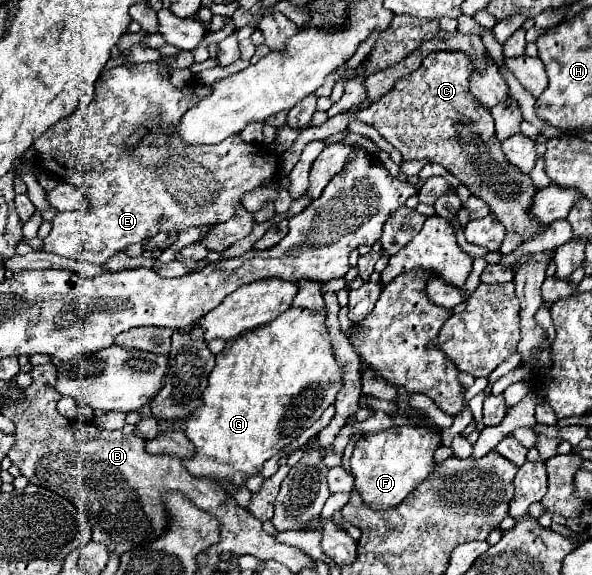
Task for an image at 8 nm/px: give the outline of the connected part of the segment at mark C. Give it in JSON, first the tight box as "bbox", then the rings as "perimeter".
{"bbox":[279,52,545,238],"perimeter":[[[431,52],[413,74],[397,80],[393,88],[369,108],[337,114],[317,128],[311,126],[301,130],[295,144],[279,158],[281,174],[287,176],[293,170],[307,142],[329,138],[345,130],[349,120],[355,118],[377,128],[379,134],[395,150],[399,150],[405,160],[427,158],[429,162],[441,164],[455,178],[459,178],[473,196],[485,200],[491,206],[491,212],[505,224],[509,232],[515,230],[523,234],[523,238],[533,236],[535,232],[545,228],[527,216],[535,186],[529,176],[507,164],[501,152],[501,142],[495,138],[491,112],[481,104],[477,96],[471,94],[469,82],[473,72],[475,68],[465,52]]]}

